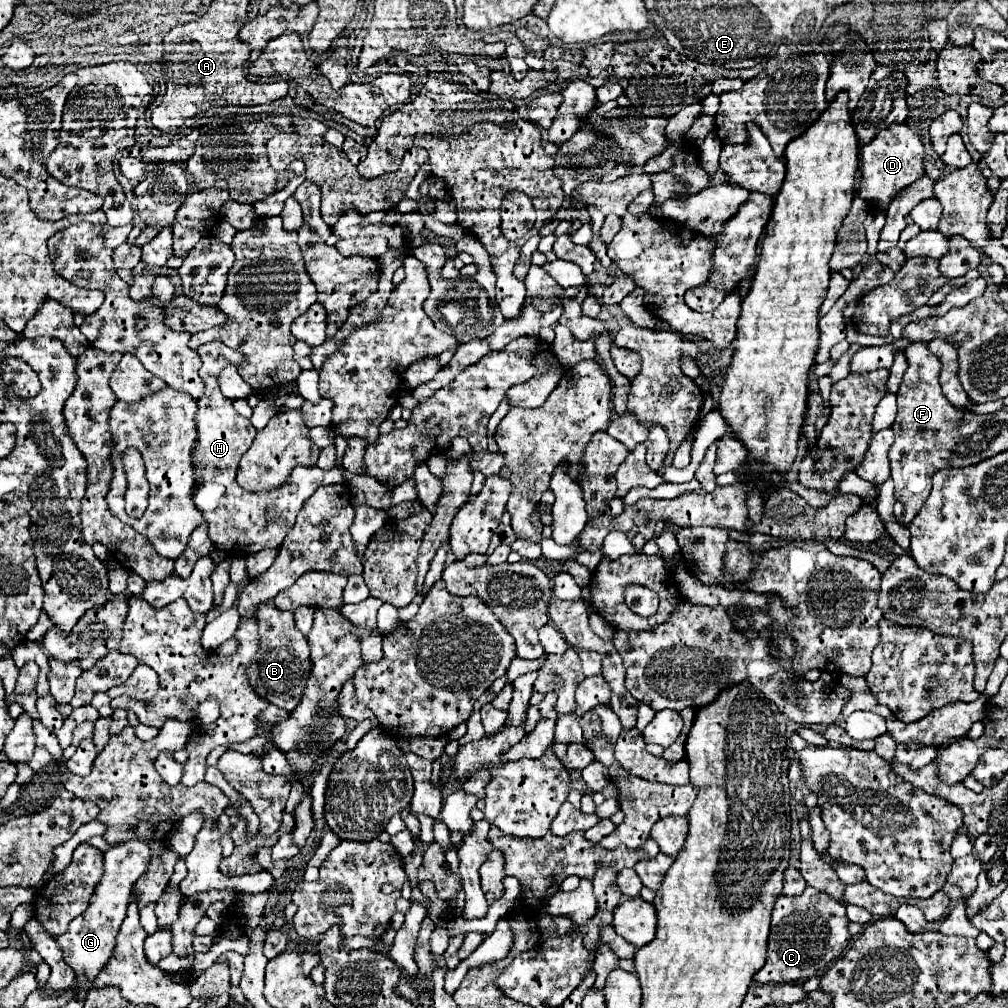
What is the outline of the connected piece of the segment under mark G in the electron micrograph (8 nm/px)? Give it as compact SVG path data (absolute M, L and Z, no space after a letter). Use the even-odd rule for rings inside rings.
M135 837L133 841L111 847L105 853L105 873L93 893L91 905L83 915L71 921L69 931L65 935L53 937L63 951L65 963L75 971L77 977L85 977L87 981L93 981L93 977L97 977L101 969L107 965L109 957L113 955L113 945L117 941L121 921L125 919L133 885L137 877L145 873L145 865L149 865L149 845L145 845L145 841L137 841Z

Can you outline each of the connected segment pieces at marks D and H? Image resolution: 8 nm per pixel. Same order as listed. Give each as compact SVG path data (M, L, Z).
M907 123L889 125L889 129L879 131L869 145L861 147L861 189L857 191L857 195L863 197L877 211L885 213L897 191L925 175L923 157L925 157L923 141L913 127L909 127Z
M207 343L207 345L199 347L197 353L201 355L201 361L203 361L199 375L205 383L205 393L201 399L197 399L199 409L195 415L195 425L197 425L199 437L197 437L197 445L193 449L193 457L195 457L195 477L201 475L201 481L197 481L199 487L193 495L193 501L195 501L195 507L203 513L203 517L209 523L209 539L213 541L215 549L219 549L231 557L237 557L237 555L251 555L261 549L281 547L285 535L295 525L295 519L303 507L303 501L307 497L311 497L317 491L317 487L321 487L321 485L349 483L353 487L359 487L365 493L367 503L371 503L371 507L375 507L375 509L391 507L389 489L385 489L375 477L353 475L353 473L341 471L337 467L333 467L329 471L323 471L319 467L297 467L293 471L293 475L289 477L289 481L283 487L277 487L273 491L249 493L249 491L241 489L235 481L237 465L239 465L243 453L253 443L257 429L251 425L249 419L241 417L233 409L231 399L223 397L223 393L219 389L219 373L227 365L235 365L235 367L245 365L247 357L237 349L225 347L223 343Z

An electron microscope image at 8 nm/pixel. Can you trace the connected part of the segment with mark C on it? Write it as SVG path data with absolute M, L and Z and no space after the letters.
M807 887L799 897L777 897L771 921L767 963L755 973L755 981L789 983L821 975L823 969L827 969L831 961L839 959L849 947L851 935L847 931L847 925L849 919L845 915L845 905L833 901L831 897L813 887Z

